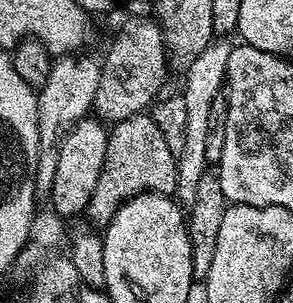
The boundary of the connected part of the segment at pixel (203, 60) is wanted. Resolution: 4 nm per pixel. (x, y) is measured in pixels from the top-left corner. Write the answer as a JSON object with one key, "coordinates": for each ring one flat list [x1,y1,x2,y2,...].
{"coordinates":[[216,38,212,43,190,62,188,71,183,73,184,88,182,95,186,98,186,146,178,149,176,157,176,191,175,199,185,209,194,206,194,194,198,191,198,182,202,174,209,171,210,165,206,158,206,126,210,119,210,106,216,96,221,95,228,79,228,63,233,45,227,39]]}

